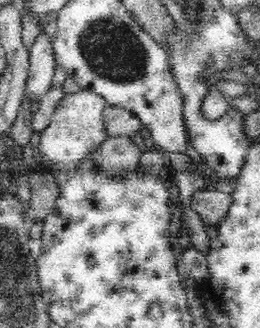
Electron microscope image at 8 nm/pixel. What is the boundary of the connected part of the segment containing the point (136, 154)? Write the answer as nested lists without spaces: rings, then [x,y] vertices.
[[[131,136],[111,137],[101,146],[97,156],[97,165],[101,171],[119,177],[137,171],[141,166],[141,156],[144,151]]]

